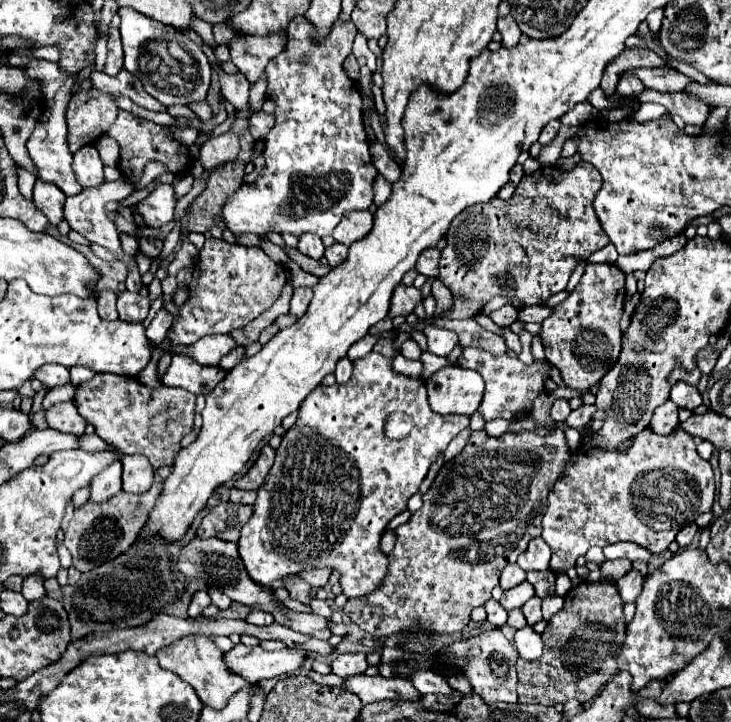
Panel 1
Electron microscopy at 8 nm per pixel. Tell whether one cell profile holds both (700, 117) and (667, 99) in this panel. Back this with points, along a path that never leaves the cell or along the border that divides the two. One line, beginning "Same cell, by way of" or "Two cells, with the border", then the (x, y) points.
Same cell, by way of (673, 109)

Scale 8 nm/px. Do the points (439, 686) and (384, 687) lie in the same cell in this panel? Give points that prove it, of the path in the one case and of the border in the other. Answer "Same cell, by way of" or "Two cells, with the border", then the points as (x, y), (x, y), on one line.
Two cells, with the border (407, 677), (407, 680), (422, 695)

